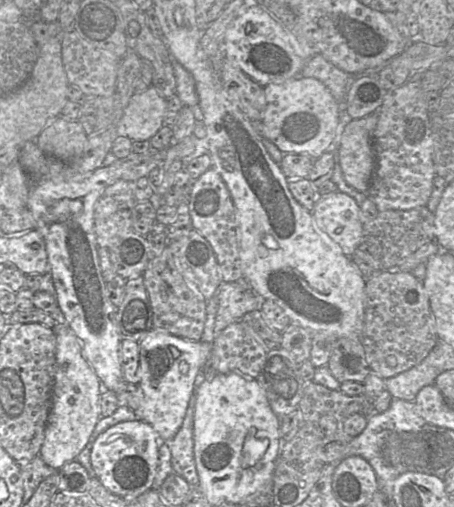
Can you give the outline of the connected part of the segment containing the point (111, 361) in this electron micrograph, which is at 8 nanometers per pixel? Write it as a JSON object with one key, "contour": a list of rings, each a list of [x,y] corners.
{"contour":[[[133,152],[125,158],[121,158],[121,159],[118,158],[111,165],[101,166],[100,168],[96,169],[94,172],[92,172],[89,175],[74,174],[72,175],[71,178],[39,178],[39,179],[36,179],[36,178],[31,177],[31,184],[30,184],[30,191],[29,191],[28,199],[27,199],[27,206],[35,218],[36,230],[38,230],[41,233],[46,244],[46,251],[47,251],[48,263],[49,263],[49,274],[51,274],[54,285],[55,285],[57,303],[66,318],[67,325],[72,329],[75,336],[81,343],[83,356],[88,361],[89,365],[91,366],[93,371],[96,373],[96,375],[100,379],[102,386],[104,387],[105,390],[111,390],[115,393],[118,393],[121,391],[121,387],[123,386],[123,384],[128,384],[127,382],[123,380],[122,366],[121,366],[121,342],[123,338],[122,338],[122,334],[121,334],[119,324],[117,321],[117,307],[109,299],[106,283],[101,273],[99,258],[97,254],[98,245],[97,245],[96,234],[95,234],[95,229],[94,229],[94,208],[95,208],[97,200],[100,198],[104,190],[109,185],[117,182],[118,180],[136,181],[141,177],[146,177],[146,175],[148,175],[149,172],[153,168],[160,167],[160,161],[162,160],[160,159],[158,155],[142,155],[142,154]]]}

